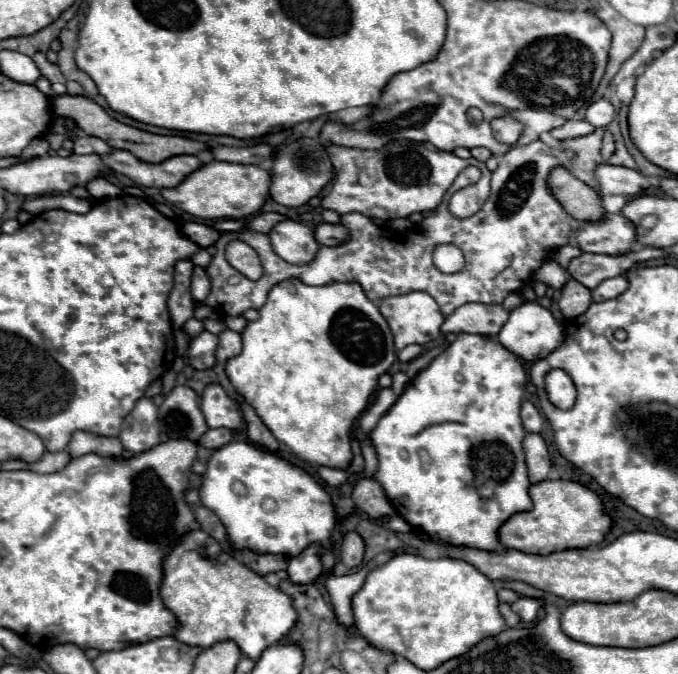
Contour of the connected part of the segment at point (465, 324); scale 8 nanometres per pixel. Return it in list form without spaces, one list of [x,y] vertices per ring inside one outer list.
[[[466,303],[458,307],[442,323],[442,333],[480,333],[494,335],[508,321],[508,311],[502,305]]]

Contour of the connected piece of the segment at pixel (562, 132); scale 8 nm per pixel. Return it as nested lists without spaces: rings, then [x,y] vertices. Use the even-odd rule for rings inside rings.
[[[566,121],[562,127],[556,127],[550,131],[552,137],[564,141],[564,139],[574,139],[574,137],[582,137],[592,133],[594,127],[588,121]]]

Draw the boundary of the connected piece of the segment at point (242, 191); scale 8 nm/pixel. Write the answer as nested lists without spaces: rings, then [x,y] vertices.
[[[208,161],[192,171],[178,187],[162,189],[162,197],[198,219],[242,219],[254,215],[268,199],[270,171],[256,165]]]

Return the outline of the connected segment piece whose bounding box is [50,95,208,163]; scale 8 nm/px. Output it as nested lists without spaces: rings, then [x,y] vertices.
[[[54,95],[50,99],[52,103],[52,111],[54,115],[58,117],[70,117],[78,123],[78,127],[86,133],[86,135],[94,135],[94,137],[100,137],[104,139],[110,147],[114,149],[126,149],[126,151],[132,151],[136,153],[136,157],[140,157],[142,161],[148,161],[148,163],[160,163],[168,157],[174,157],[174,155],[198,155],[202,151],[208,149],[206,143],[202,141],[194,141],[194,139],[188,139],[188,137],[180,137],[180,135],[156,135],[156,133],[148,133],[148,131],[142,131],[142,129],[136,129],[136,127],[130,127],[130,125],[124,125],[116,119],[112,119],[100,105],[96,105],[92,99],[88,97],[74,97],[74,95]]]

